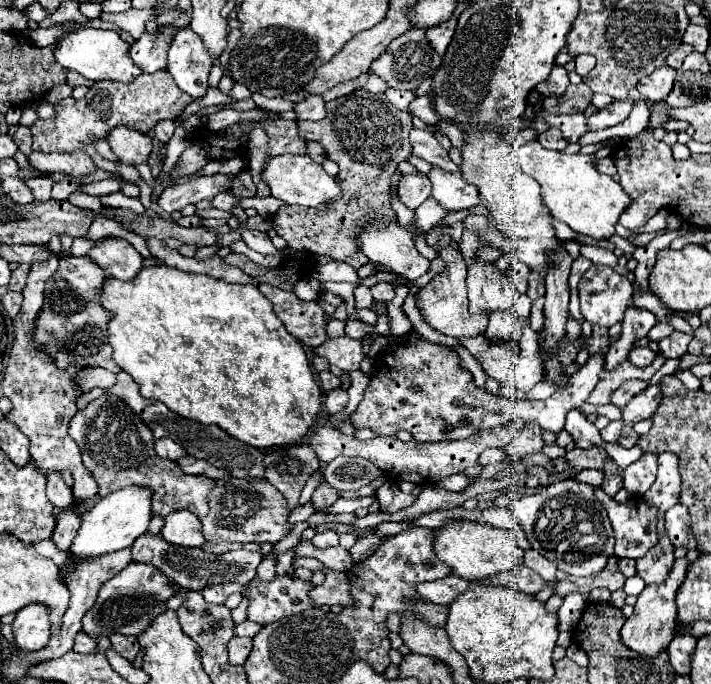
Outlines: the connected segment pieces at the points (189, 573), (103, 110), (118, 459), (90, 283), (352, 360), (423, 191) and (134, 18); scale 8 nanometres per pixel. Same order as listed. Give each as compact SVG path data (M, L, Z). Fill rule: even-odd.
M147 532L135 540L131 550L135 562L145 562L159 568L165 576L173 578L179 586L187 590L203 590L205 586L223 584L223 582L239 582L241 586L245 586L257 574L257 566L263 558L261 552L247 552L247 550L231 550L227 554L215 556L201 548L185 548L185 546L169 544L163 540L161 534L153 536Z
M167 70L157 74L143 74L133 84L113 84L109 80L89 88L83 100L65 98L55 104L55 118L41 120L31 126L33 150L39 152L73 152L85 150L95 140L105 140L117 126L127 126L147 134L159 120L176 120L177 116L191 104L191 96L185 94Z
M105 392L97 400L89 402L83 410L77 410L77 414L71 418L71 438L81 446L83 464L93 474L93 478L99 484L99 494L107 496L109 492L115 492L119 488L137 484L151 488L153 494L153 514L155 516L167 516L175 510L189 510L199 518L207 516L207 496L213 480L203 476L189 476L183 474L181 468L173 460L157 456L153 448L153 434L149 428L145 428L145 422L137 418L129 406Z
M61 256L57 272L49 278L47 284L47 300L41 316L37 318L35 342L37 348L45 348L45 352L53 352L53 358L65 364L81 364L81 366L101 366L111 372L119 372L121 368L111 358L113 348L109 344L107 324L113 318L109 310L103 308L99 296L107 274L101 266L97 266L89 256Z
M333 338L333 340L325 340L317 350L319 356L327 358L329 364L339 366L343 372L351 372L351 370L359 370L359 364L363 360L363 342L361 340L353 340L353 338Z
M405 174L397 186L397 198L409 208L417 210L431 196L431 182L425 174Z
M127 10L123 14L101 14L101 20L115 22L121 30L127 30L133 40L137 40L145 32L145 22L153 16L153 10Z

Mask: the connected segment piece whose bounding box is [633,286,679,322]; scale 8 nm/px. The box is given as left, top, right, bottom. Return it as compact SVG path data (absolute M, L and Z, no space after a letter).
M633 286L633 304L635 304L637 308L649 310L649 312L657 318L657 322L667 322L669 316L679 316L677 312L665 308L651 290L643 290L643 288L639 288L639 286Z

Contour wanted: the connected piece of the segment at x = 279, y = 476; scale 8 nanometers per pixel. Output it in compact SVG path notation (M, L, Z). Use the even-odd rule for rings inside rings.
M297 444L297 448L271 448L265 456L265 466L267 466L265 478L273 486L279 488L279 492L287 500L287 508L293 510L299 504L299 496L301 496L301 490L303 490L305 482L319 468L319 460L317 460L317 454L307 444Z

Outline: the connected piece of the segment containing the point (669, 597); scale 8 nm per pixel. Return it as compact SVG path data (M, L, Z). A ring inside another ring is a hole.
M691 556L689 558L681 558L681 560L675 560L675 568L673 572L669 574L669 580L665 580L665 584L659 584L659 586L647 586L637 602L635 602L635 612L631 614L631 618L625 622L625 626L621 628L621 640L623 644L641 654L641 656L647 656L647 658L657 658L667 646L669 646L669 640L673 638L673 632L675 632L675 622L677 622L677 606L675 606L675 594L677 594L677 588L681 586L681 580L685 578L685 568L689 566L691 562Z

